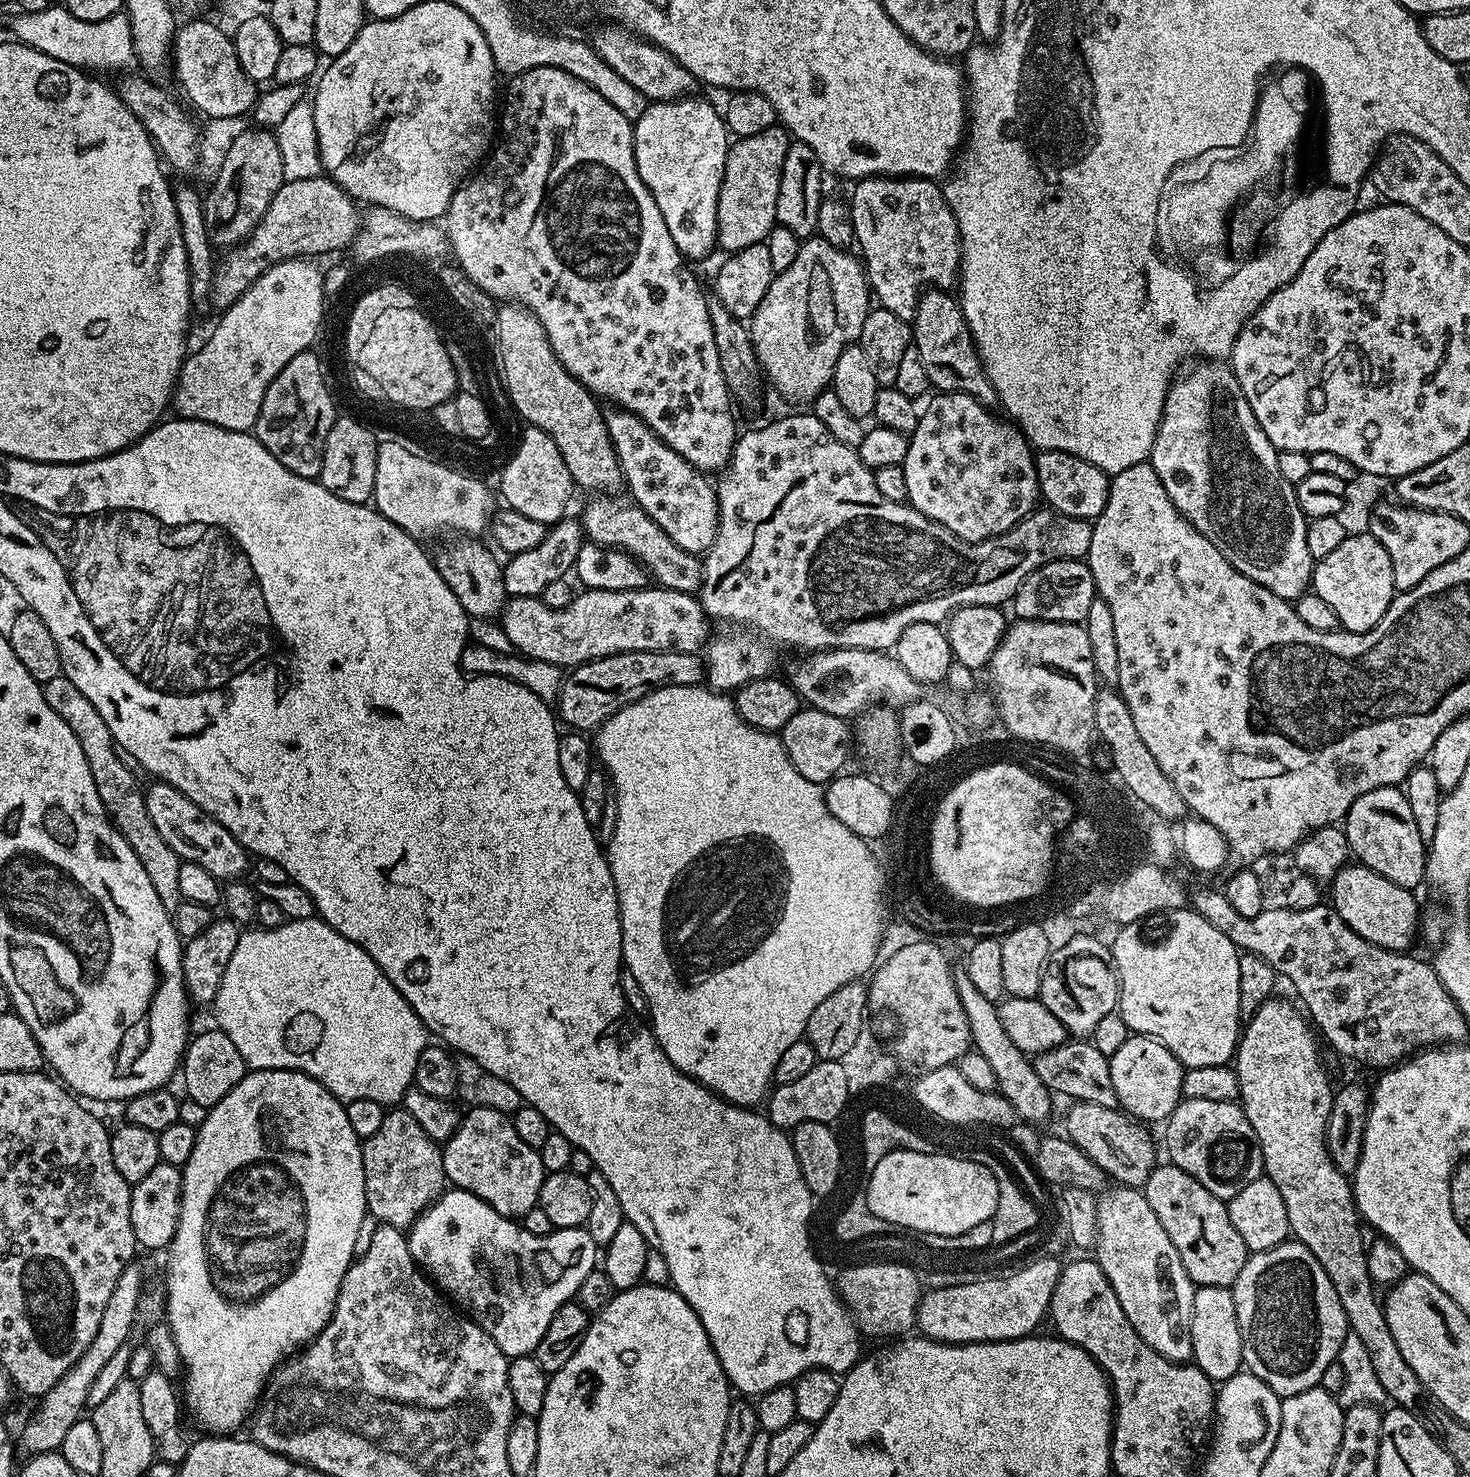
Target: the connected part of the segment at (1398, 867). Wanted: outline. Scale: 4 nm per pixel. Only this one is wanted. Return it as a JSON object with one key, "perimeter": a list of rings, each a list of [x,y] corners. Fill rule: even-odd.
{"perimeter":[[[1399,787],[1379,788],[1370,790],[1370,794],[1362,794],[1362,798],[1350,806],[1342,827],[1351,855],[1359,863],[1382,874],[1382,878],[1390,878],[1394,886],[1416,890],[1420,883],[1425,883],[1424,868],[1428,865],[1426,844],[1418,834],[1410,803]]]}

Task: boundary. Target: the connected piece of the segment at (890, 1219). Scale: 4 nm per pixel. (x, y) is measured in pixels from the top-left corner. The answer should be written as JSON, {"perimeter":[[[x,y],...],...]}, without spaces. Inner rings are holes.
{"perimeter":[[[934,1150],[928,1156],[911,1153],[888,1156],[884,1163],[880,1164],[876,1176],[872,1179],[870,1210],[889,1225],[922,1230],[926,1236],[966,1234],[966,1230],[974,1230],[974,1226],[982,1226],[982,1222],[991,1220],[999,1196],[999,1184],[994,1174],[986,1166],[979,1165],[971,1158],[963,1160],[960,1156],[952,1155],[956,1154]]]}

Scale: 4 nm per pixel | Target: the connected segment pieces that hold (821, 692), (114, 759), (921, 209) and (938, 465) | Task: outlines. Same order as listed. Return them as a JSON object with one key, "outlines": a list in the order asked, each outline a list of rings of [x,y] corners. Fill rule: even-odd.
{"outlines":[[[[827,648],[824,652],[810,652],[801,655],[801,660],[792,668],[790,683],[807,707],[817,708],[826,714],[845,718],[856,718],[876,705],[889,705],[899,710],[921,699],[922,686],[896,661],[895,655],[884,650],[870,648]]],[[[61,674],[58,678],[50,678],[50,682],[42,687],[46,702],[50,702],[50,710],[54,710],[54,714],[58,714],[58,718],[62,718],[70,730],[74,730],[74,738],[78,738],[78,746],[82,746],[82,754],[86,754],[90,774],[94,774],[94,786],[98,786],[98,798],[102,798],[108,819],[120,831],[122,838],[130,842],[130,850],[138,854],[138,862],[142,862],[162,906],[175,914],[182,903],[178,890],[178,870],[182,861],[178,854],[174,854],[174,850],[170,850],[162,834],[158,834],[154,822],[150,822],[144,788],[136,781],[135,774],[124,765],[125,757],[118,751],[116,739],[110,734],[110,726],[106,726],[102,714],[94,710],[94,702],[90,702],[90,698],[86,698],[86,694],[82,694],[82,690],[78,690],[78,686],[74,686],[68,676]]],[[[871,176],[867,180],[859,181],[853,188],[856,189],[853,190],[852,196],[850,195],[850,207],[856,235],[855,243],[858,248],[860,244],[859,255],[868,277],[871,295],[880,299],[877,300],[879,307],[911,322],[916,317],[916,307],[925,289],[929,286],[940,290],[952,290],[957,287],[960,275],[958,222],[946,202],[941,185],[936,180]]],[[[946,392],[920,412],[920,420],[910,434],[906,458],[902,465],[906,474],[907,503],[925,516],[971,544],[1001,536],[1037,511],[1041,499],[1036,473],[1034,449],[1024,433],[1011,422],[999,420],[973,396]]]]}

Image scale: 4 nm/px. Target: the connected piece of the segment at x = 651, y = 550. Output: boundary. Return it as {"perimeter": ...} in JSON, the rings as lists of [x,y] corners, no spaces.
{"perimeter":[[[600,494],[584,508],[582,523],[585,537],[593,544],[602,544],[605,548],[621,548],[623,552],[629,552],[633,558],[644,565],[649,577],[659,587],[678,590],[679,592],[699,593],[700,584],[704,580],[704,569],[701,561],[695,555],[682,546],[674,546],[670,542],[670,534],[654,522],[639,506],[627,508],[620,498],[609,498]]]}

